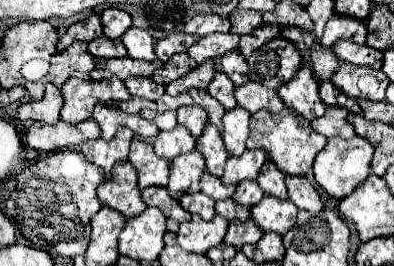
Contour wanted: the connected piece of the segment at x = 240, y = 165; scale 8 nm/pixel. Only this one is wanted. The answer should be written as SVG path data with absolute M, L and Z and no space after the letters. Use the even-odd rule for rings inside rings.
M245 150L241 156L231 156L225 164L223 184L239 184L243 180L255 180L263 162L267 160L263 150Z

